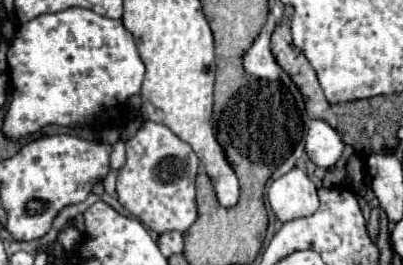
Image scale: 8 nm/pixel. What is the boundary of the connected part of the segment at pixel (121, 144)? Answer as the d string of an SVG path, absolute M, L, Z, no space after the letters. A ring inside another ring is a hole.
M119 139L119 141L113 145L111 169L121 169L121 167L123 167L123 161L125 161L125 141Z

